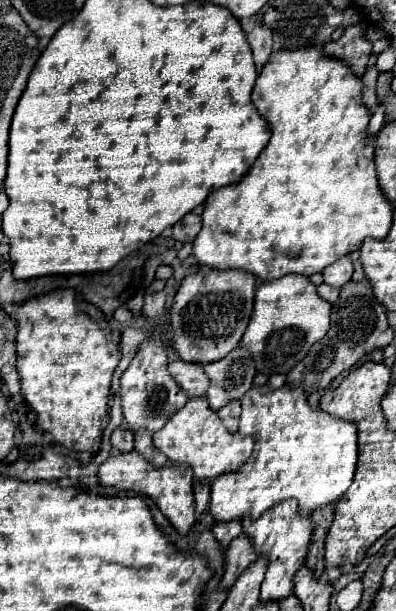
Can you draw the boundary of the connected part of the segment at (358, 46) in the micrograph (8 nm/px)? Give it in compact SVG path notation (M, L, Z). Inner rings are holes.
M358 22L348 26L340 40L324 44L324 52L338 60L346 60L346 64L350 64L350 68L358 78L364 76L368 58L372 54L372 44L368 42L364 32L366 32L364 22Z

